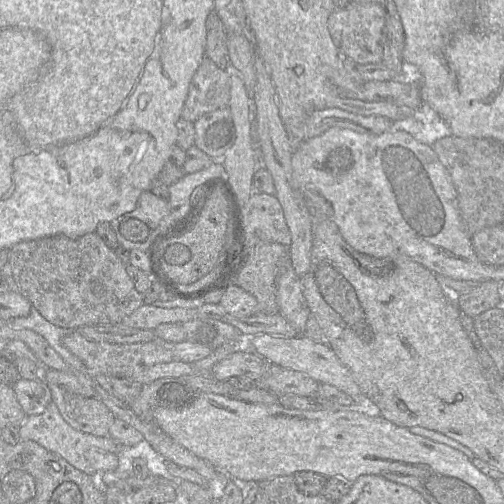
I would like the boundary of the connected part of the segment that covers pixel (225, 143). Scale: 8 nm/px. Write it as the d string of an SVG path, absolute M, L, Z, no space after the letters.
M229 107L203 114L194 122L195 146L213 159L220 159L234 144L236 132Z

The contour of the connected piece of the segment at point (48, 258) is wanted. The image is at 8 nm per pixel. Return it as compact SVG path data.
M96 232L76 239L59 234L21 241L11 247L8 261L19 293L25 296L46 320L66 330L75 330L85 325L121 323L124 317L143 304L142 294L136 290L126 272L125 261L109 248Z

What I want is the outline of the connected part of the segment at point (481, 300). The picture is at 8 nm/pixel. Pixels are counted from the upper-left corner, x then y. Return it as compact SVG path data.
M480 282L473 290L456 296L456 303L463 314L476 318L485 311L501 305L499 282Z

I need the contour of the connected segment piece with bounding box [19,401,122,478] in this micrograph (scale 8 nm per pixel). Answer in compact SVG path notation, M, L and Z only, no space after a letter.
M51 401L45 411L38 415L27 415L25 421L19 427L21 440L34 441L52 453L62 457L78 470L98 478L97 473L86 458L86 452L91 448L100 449L116 454L122 449L122 444L116 442L111 437L99 437L92 434L78 431L71 427L61 416L57 405Z

